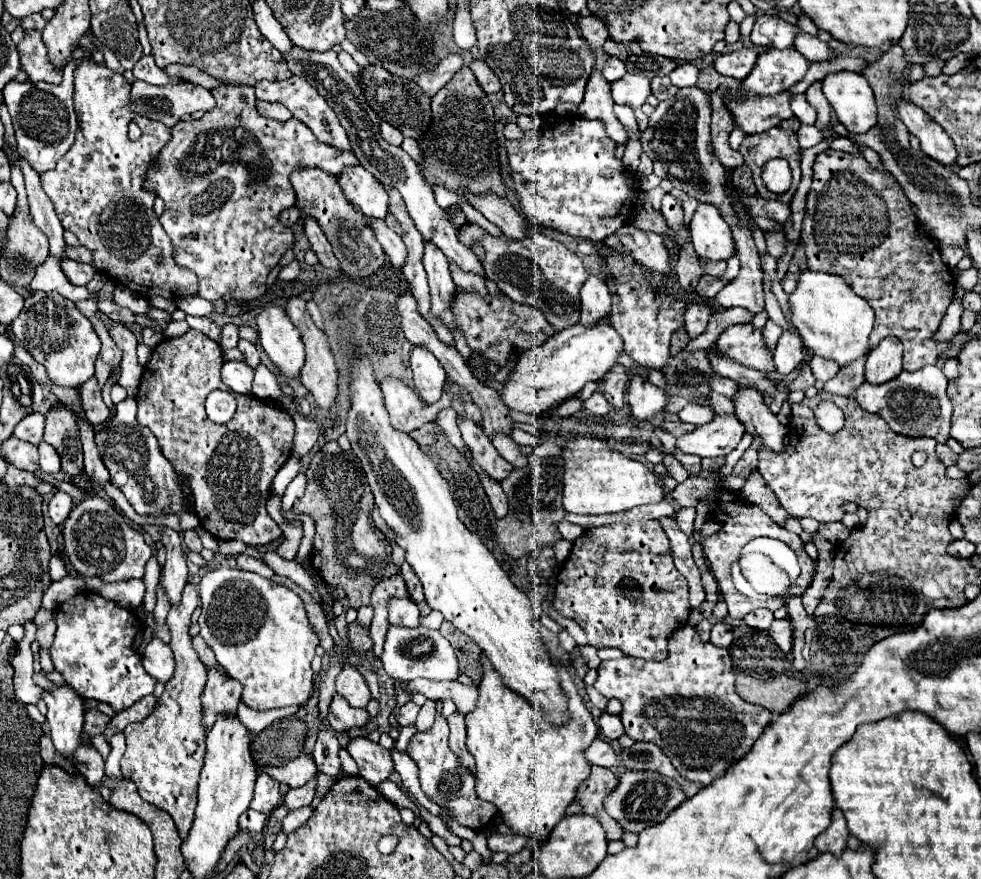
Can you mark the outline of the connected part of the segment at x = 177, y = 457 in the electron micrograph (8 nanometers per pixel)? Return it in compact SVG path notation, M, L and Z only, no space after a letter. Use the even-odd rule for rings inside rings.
M190 329L182 337L164 339L144 367L136 419L156 435L164 457L190 481L194 509L206 531L216 539L266 545L282 535L266 511L266 499L270 481L290 457L296 427L282 407L230 391L220 379L220 365L224 365L220 345L200 331ZM214 389L230 391L238 401L234 417L224 425L212 423L204 409L204 401Z

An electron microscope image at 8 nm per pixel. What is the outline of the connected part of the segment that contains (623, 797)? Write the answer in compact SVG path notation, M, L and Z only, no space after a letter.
M624 771L618 779L618 785L612 793L608 793L604 807L612 819L624 829L624 831L634 831L640 833L644 827L654 825L664 821L664 817L676 809L684 801L684 791L672 777L664 777L660 773L652 771Z

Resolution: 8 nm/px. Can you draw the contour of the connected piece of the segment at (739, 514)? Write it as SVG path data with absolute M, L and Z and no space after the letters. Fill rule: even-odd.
M718 489L714 495L710 497L704 497L702 501L708 501L712 505L712 509L724 509L724 515L720 517L720 521L724 523L722 529L718 533L714 533L712 537L708 537L702 545L704 545L704 555L710 563L710 571L712 575L716 577L718 581L718 587L720 587L720 595L722 599L726 601L728 605L728 615L732 619L744 619L750 611L758 609L758 607L770 607L772 611L776 611L778 607L786 605L786 597L770 597L770 599L756 599L752 601L750 597L744 597L742 593L736 593L736 589L732 589L732 577L731 567L732 561L738 561L740 558L740 550L749 541L752 541L752 537L784 537L784 541L788 541L788 545L792 545L792 548L796 548L796 555L800 557L800 567L802 567L802 583L808 587L812 583L812 577L814 577L814 561L808 557L808 553L804 551L804 543L802 539L796 535L796 533L788 533L786 529L782 529L780 525L776 525L768 515L764 515L764 511L756 505L748 505L748 503L736 503L736 501L726 501L726 489Z

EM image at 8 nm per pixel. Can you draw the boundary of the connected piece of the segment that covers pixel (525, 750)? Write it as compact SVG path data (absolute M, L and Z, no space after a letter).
M482 653L482 669L484 677L478 687L478 703L472 713L466 715L466 727L468 727L468 741L466 747L476 759L476 793L480 799L490 801L498 807L500 815L504 817L504 823L512 827L512 833L530 835L536 841L546 841L550 835L550 829L564 817L566 807L576 795L578 785L590 775L590 765L584 761L584 749L596 739L598 725L594 723L592 713L586 709L584 699L580 697L574 679L570 677L568 669L558 661L552 659L558 671L560 687L568 699L568 721L562 725L552 725L544 719L544 713L536 709L526 697L520 697L520 693L506 689L502 677L492 669L492 663Z

